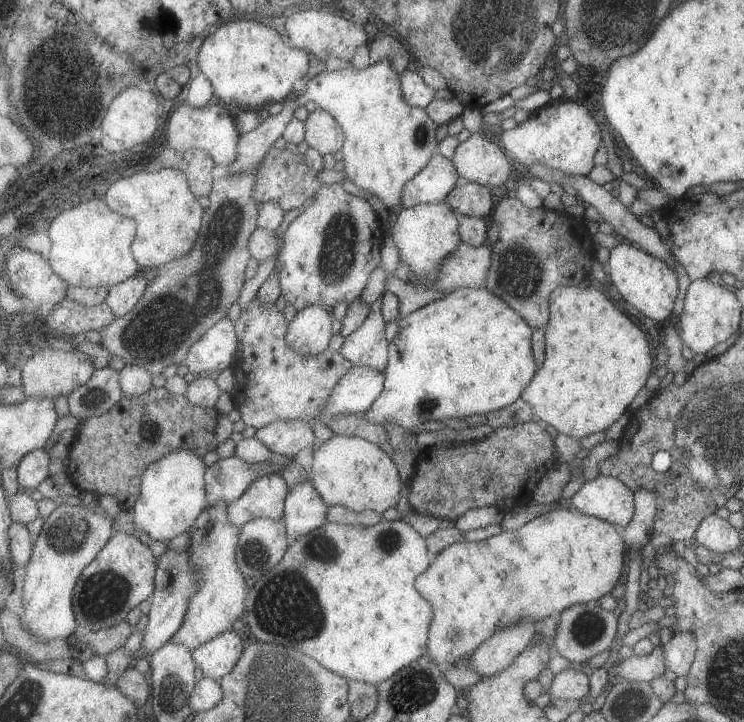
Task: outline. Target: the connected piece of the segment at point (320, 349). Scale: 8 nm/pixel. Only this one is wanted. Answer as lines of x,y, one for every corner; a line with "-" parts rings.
323,306
308,307
291,322
289,343
305,357
321,355
332,344
335,335
334,323
333,313

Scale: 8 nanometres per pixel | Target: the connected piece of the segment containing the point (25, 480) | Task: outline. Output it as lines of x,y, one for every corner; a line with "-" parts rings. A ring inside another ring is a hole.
38,449
31,452
19,466
19,477
23,490
34,491
42,482
46,482
51,476
52,457
50,451

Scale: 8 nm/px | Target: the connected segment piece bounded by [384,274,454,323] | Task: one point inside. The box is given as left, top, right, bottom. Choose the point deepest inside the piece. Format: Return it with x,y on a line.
411,300

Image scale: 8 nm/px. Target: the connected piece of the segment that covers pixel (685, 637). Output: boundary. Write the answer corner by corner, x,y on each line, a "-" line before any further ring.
676,631
670,641
663,646
665,666
678,676
686,676
697,651
697,638
692,631

